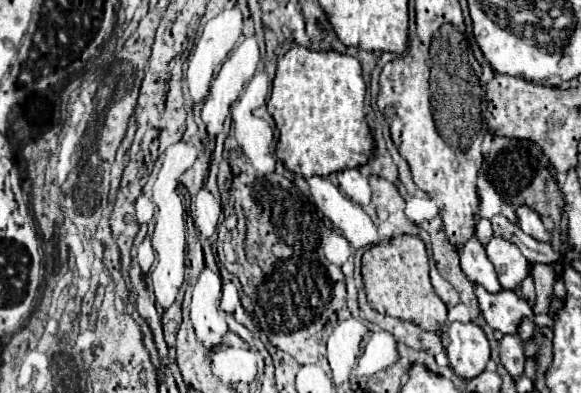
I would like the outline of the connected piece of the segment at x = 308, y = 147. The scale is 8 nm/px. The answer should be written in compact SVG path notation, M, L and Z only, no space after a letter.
M302 46L290 48L278 60L276 76L272 80L272 94L268 100L268 112L276 120L280 132L276 156L290 172L300 174L306 180L312 176L328 176L346 168L364 166L374 156L374 134L364 120L364 94L366 84L356 58L338 52L314 52Z

